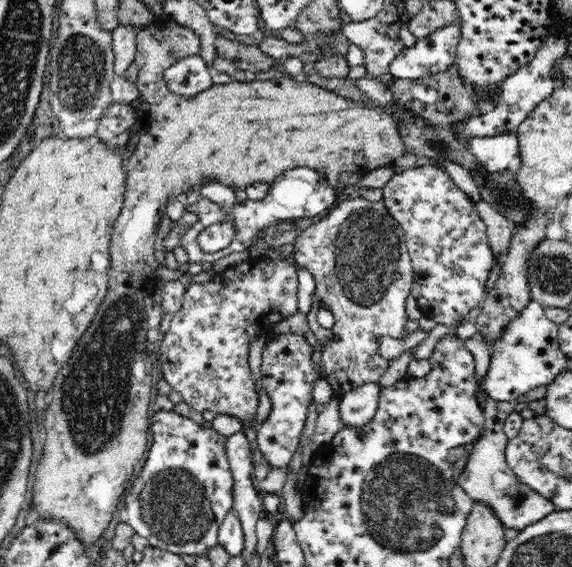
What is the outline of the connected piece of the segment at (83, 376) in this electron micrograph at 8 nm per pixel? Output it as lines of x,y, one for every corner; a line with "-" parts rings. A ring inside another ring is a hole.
164,16
162,18
155,18
152,20
152,23
143,27
137,32
137,41
136,41
136,54
135,54
135,64
139,66
139,75
137,77
136,86
139,90
140,97
137,100
136,106
136,119
135,119
135,128
134,132
139,135
139,141
134,151
131,153
128,162
125,165
125,170
127,172
127,179
125,179
125,201
123,201
123,208
121,214
115,219
114,228
111,236
110,243
110,282
109,289
106,293
106,296
101,302
101,307
99,307
99,315
95,315
91,327
85,331
83,339
79,339
77,347
75,347
75,353
71,355
69,363
63,365
63,369
59,371
57,379
55,379
55,385
53,385
53,399
45,411
45,431
47,431
47,441
45,441
45,449
43,449
43,457
37,465
37,473
35,473
35,481
32,485
32,505
35,503
35,507
40,509
38,511
38,517
43,518
53,518
57,520
63,520
63,523
69,526
69,529
75,532
76,537
80,540
84,547
94,544
96,541
103,536
103,531
109,525
113,513
117,507
117,501
119,497
126,493
126,489
131,483
131,477
133,475
135,465
137,461
145,455
147,451
147,444
149,444
149,401
151,401
151,375
147,373
143,379
139,379
135,373
133,373
133,365
143,359
143,355
119,355
119,353
145,353
146,349
151,348
147,341
147,312
146,312
146,298
152,294
156,289
157,284
157,269
159,264
155,258
155,250
157,249
156,243
159,241
159,235
157,234
157,227
159,227
159,221
163,215
166,215
166,205
169,201
169,197
180,197
184,198
184,193
189,193
189,191
199,190
199,187
208,181
209,179
217,179
219,183
230,187
232,190
235,189
246,189
247,185
251,183
267,183
271,184
279,175
283,175
287,170
295,167
310,167
311,169
318,171
333,187
339,183
339,175
341,173
349,173
349,171
355,171
360,174
366,173
369,170
377,169
378,167
392,166
393,160
397,157
401,157
408,153
406,150
406,145
400,136
400,131
398,127
402,124
403,120
413,120
421,118
424,125
441,125
446,127
451,127
454,124
459,122
465,122
469,118
480,115
483,113
481,111
481,105
485,105
484,112
489,108
492,108
498,102
501,93
501,85
499,85
499,91
493,95
493,97
487,97
487,99
482,99
478,97
478,91
475,91
472,88
470,83
463,82
461,76
459,76
459,68
457,68
457,63
455,63
448,71
444,73
439,73
436,75
428,76
427,78
420,78
417,80
405,80
405,79
393,79
394,81
388,85
391,94
393,94
393,101
391,105
380,105
375,100
369,103
363,103
362,101
353,101
352,99
345,99
342,95
337,95
333,91
323,89
317,84
312,84
311,82
299,82
298,80
291,79
285,75
279,75
276,79
269,81
251,81
251,82
237,82
234,79
226,84
213,84
211,87
208,87
205,91
202,91
200,94
194,95
193,97
189,96
180,96
173,93
168,87
167,82
164,81
164,71
175,65
177,61
180,61
182,58
187,56
193,56
199,54
200,45
202,42
199,39
199,36
191,29
181,25
172,19
-
415,87
427,87
427,89
435,89
435,102
434,103
425,103
421,101
419,97
415,97
413,89

